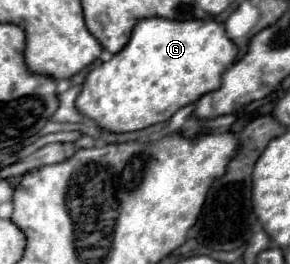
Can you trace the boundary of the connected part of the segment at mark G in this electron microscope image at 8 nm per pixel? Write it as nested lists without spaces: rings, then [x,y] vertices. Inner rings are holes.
[[[143,18],[135,24],[129,42],[109,62],[95,66],[77,96],[77,108],[81,114],[93,118],[101,128],[111,132],[143,130],[151,124],[167,122],[179,108],[197,102],[203,94],[221,86],[221,76],[237,56],[235,42],[227,36],[225,26],[213,18],[201,20],[167,20],[167,18]]]

